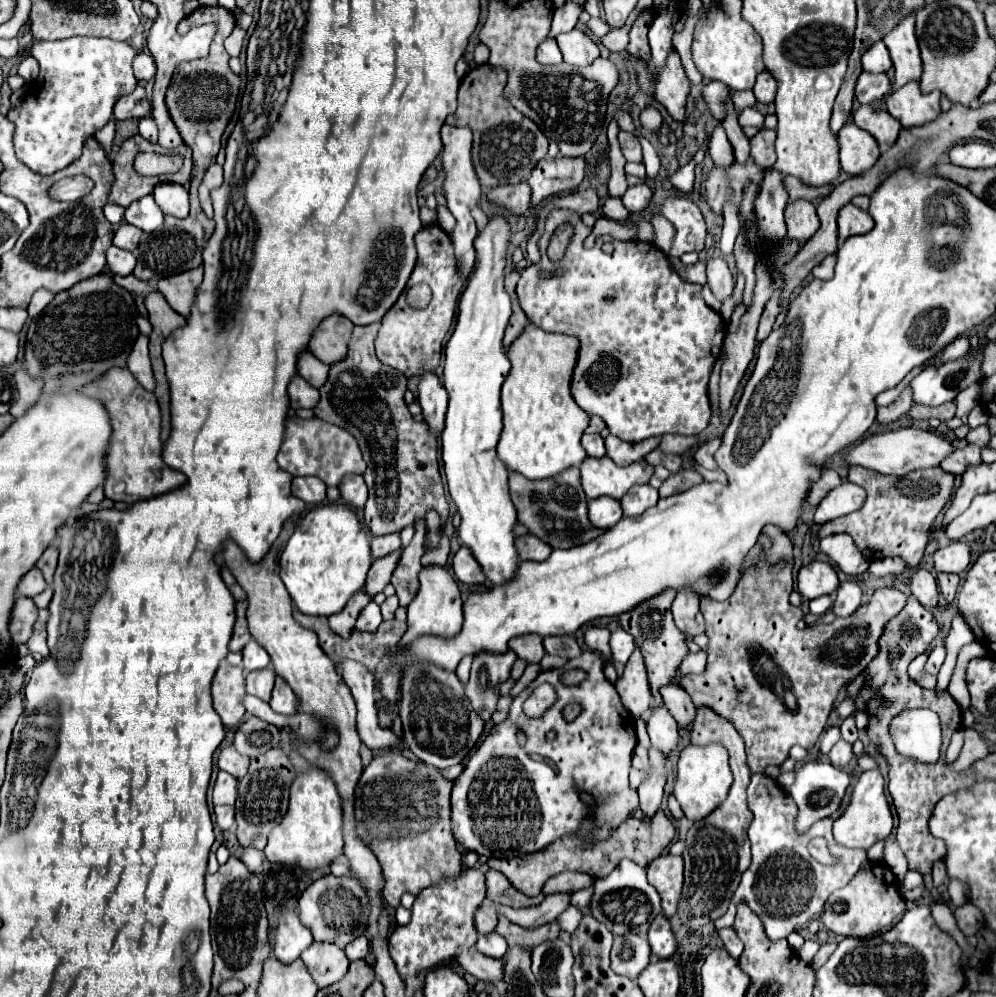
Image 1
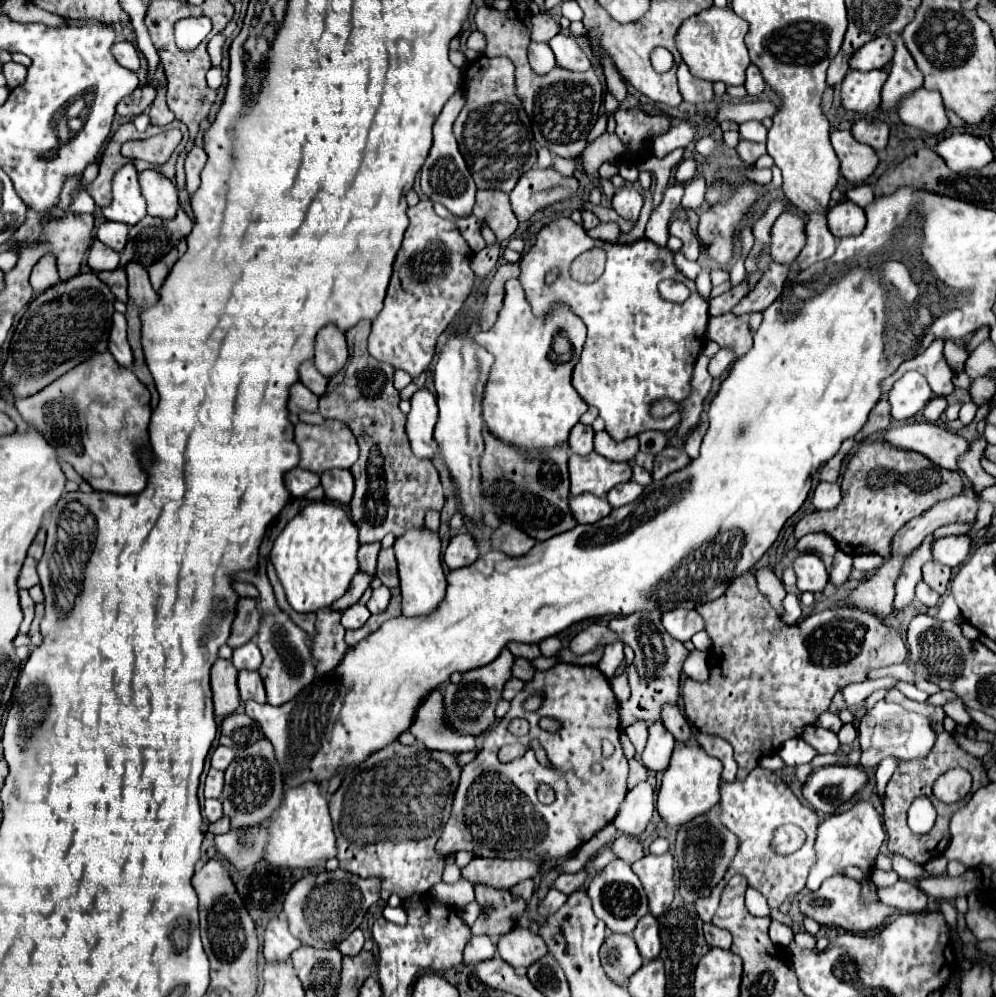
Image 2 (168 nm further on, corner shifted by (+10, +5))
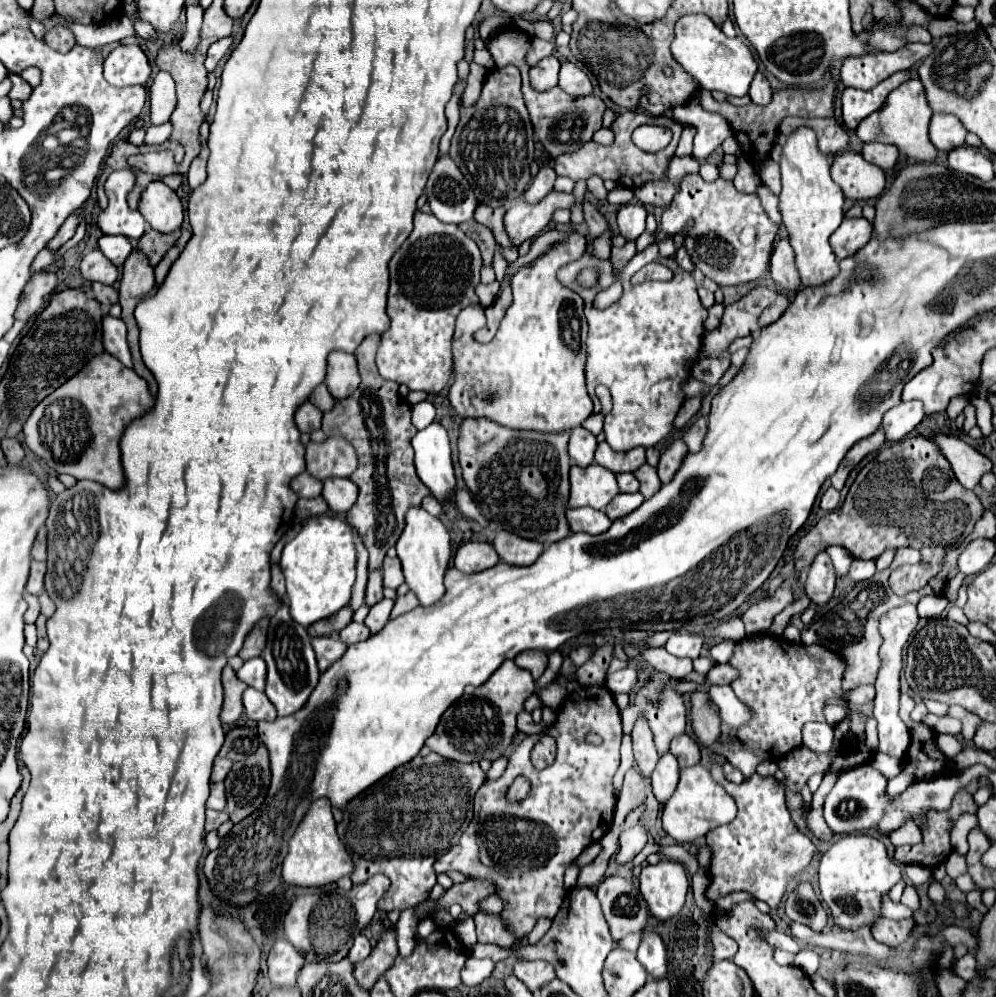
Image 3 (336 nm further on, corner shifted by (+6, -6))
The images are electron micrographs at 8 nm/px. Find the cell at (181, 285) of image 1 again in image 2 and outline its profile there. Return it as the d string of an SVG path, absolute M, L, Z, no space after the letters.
M181 239L181 241L177 243L177 247L173 247L165 257L161 257L159 261L155 261L155 263L149 267L151 285L153 285L153 289L155 289L155 291L159 291L159 289L161 289L161 285L163 285L163 281L165 281L165 277L167 277L169 269L171 269L171 267L173 267L173 263L175 263L183 253L185 253L185 249L187 249L185 239Z

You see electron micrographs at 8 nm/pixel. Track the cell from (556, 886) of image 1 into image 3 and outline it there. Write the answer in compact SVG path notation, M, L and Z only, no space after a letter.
M489 896L489 898L483 900L481 910L487 910L491 914L501 914L505 910L505 902L499 896Z

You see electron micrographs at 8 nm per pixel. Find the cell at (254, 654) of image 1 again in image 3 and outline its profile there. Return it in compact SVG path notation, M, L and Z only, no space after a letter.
M251 658L237 670L239 680L243 680L247 686L253 686L257 690L265 688L265 674L267 674L267 668L263 658Z

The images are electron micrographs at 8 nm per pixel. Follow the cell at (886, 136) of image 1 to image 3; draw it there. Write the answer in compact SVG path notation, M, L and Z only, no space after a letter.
M869 142L869 144L863 144L863 150L861 150L863 158L883 170L889 170L895 166L897 162L897 148L891 146L891 144L881 144L881 142Z

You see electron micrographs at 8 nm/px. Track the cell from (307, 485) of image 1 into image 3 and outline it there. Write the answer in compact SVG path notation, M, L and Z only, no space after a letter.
M303 472L303 474L299 474L297 478L293 478L291 488L297 492L299 498L317 498L317 496L321 496L323 482L317 480L317 478L313 478L311 474Z

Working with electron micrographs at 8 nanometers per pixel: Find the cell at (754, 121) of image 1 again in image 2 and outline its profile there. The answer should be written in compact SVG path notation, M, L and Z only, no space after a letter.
M747 121L739 125L739 133L743 139L747 141L755 141L755 143L765 143L767 139L767 129L759 123L759 121Z

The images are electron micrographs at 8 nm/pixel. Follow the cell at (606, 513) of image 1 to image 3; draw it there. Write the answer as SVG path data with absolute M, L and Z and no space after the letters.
M593 508L567 510L567 520L569 520L571 532L585 532L585 534L603 534L611 526L611 520L607 518L607 514Z

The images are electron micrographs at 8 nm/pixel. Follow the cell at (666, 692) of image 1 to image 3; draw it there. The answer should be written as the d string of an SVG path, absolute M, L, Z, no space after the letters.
M681 734L671 742L671 754L679 760L681 768L695 766L701 758L699 756L699 744L693 738L689 738L687 734Z

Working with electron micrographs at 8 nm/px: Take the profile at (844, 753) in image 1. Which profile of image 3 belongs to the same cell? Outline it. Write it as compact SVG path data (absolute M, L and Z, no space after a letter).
M809 722L803 728L803 746L817 754L827 754L833 748L833 726L825 722Z

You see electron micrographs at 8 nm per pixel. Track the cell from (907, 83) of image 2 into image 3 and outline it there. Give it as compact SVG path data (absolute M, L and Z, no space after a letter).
M911 76L907 82L903 82L897 90L893 90L885 104L881 106L881 110L873 112L871 116L867 116L859 126L857 126L857 136L863 142L883 142L883 144L893 144L899 148L899 152L907 154L909 158L915 160L935 160L937 156L937 148L929 142L927 136L927 126L929 126L929 118L931 118L931 108L927 104L925 98L925 88L921 84L921 80L917 76Z

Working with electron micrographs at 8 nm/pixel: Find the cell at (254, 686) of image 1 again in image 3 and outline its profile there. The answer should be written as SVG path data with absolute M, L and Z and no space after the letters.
M247 688L243 692L243 706L245 712L249 716L249 720L275 720L277 718L277 710L271 704L271 700L265 696L265 692L259 692L255 688Z

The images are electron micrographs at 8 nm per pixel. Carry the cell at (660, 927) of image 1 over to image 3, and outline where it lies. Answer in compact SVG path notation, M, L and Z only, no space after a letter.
M643 930L643 938L637 950L637 960L645 966L651 978L665 978L667 974L667 952L659 934Z

